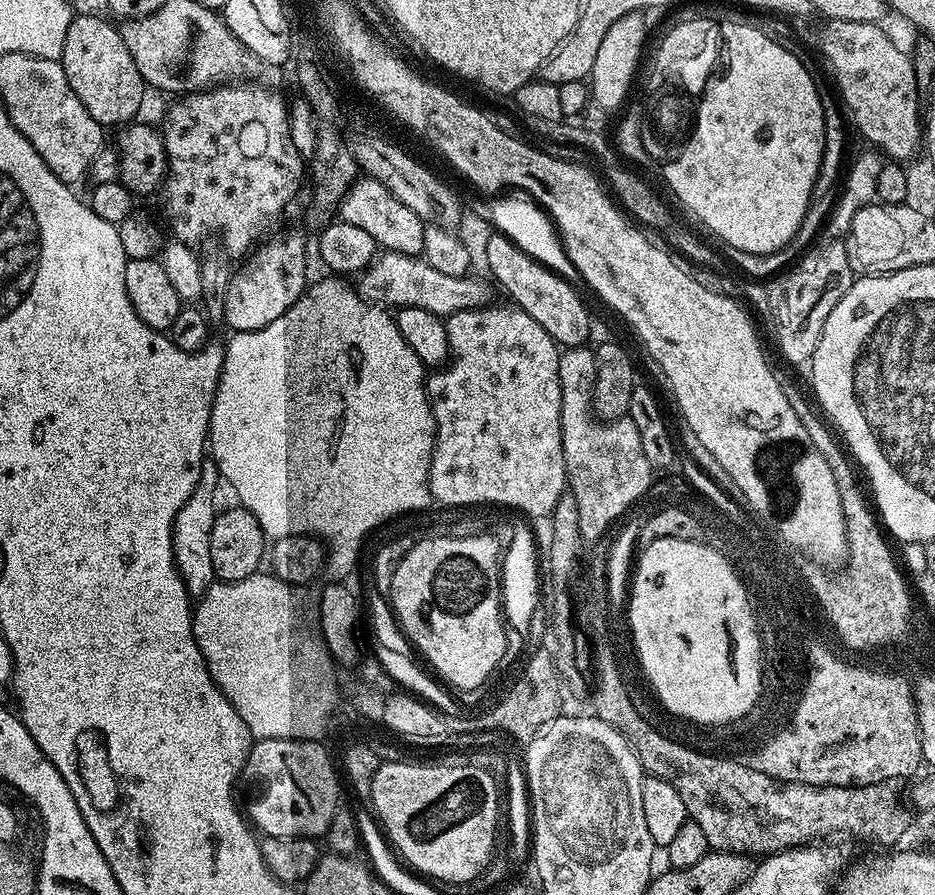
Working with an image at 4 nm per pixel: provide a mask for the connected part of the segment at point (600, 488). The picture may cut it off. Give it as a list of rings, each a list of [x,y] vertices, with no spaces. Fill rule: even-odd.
[[[568,346],[560,353],[558,378],[562,390],[560,429],[564,435],[564,471],[570,495],[578,506],[578,526],[581,541],[596,540],[635,500],[644,494],[641,488],[648,483],[648,465],[644,463],[642,444],[635,424],[629,418],[601,422],[590,407],[590,392],[580,380],[591,381],[596,374],[596,358],[591,347]]]

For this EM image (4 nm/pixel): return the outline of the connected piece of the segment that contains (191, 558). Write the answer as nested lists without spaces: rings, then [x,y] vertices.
[[[210,458],[205,459],[202,466],[202,474],[194,494],[182,506],[182,510],[176,515],[176,521],[172,523],[172,541],[174,542],[174,558],[180,571],[180,576],[184,579],[189,593],[193,597],[200,598],[213,581],[216,580],[214,574],[214,562],[210,560],[210,534],[214,530],[214,522],[218,515],[216,508],[216,483],[221,483],[222,477],[216,468],[216,464]]]

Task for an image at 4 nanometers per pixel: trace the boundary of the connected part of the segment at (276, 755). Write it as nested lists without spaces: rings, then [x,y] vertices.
[[[312,738],[257,739],[253,743],[246,768],[249,773],[252,771],[256,775],[260,793],[246,812],[251,823],[264,836],[320,838],[327,833],[330,822],[341,807],[340,780],[336,777],[337,765],[336,768],[332,765],[327,750],[316,743],[320,742]]]

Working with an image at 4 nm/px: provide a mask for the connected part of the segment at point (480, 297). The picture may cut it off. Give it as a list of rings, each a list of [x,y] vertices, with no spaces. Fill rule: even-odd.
[[[389,251],[380,255],[377,255],[358,276],[360,295],[377,306],[391,306],[396,310],[402,308],[430,310],[438,317],[447,318],[453,316],[455,312],[464,312],[468,308],[482,308],[489,303],[487,286],[480,280],[472,280],[471,275],[442,274],[439,270],[434,270],[434,266],[430,266],[420,256],[407,256],[401,252]]]

